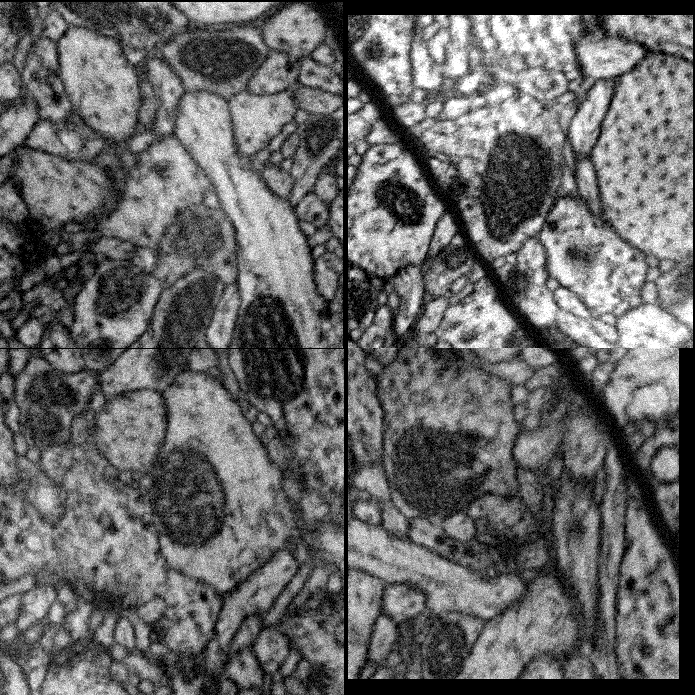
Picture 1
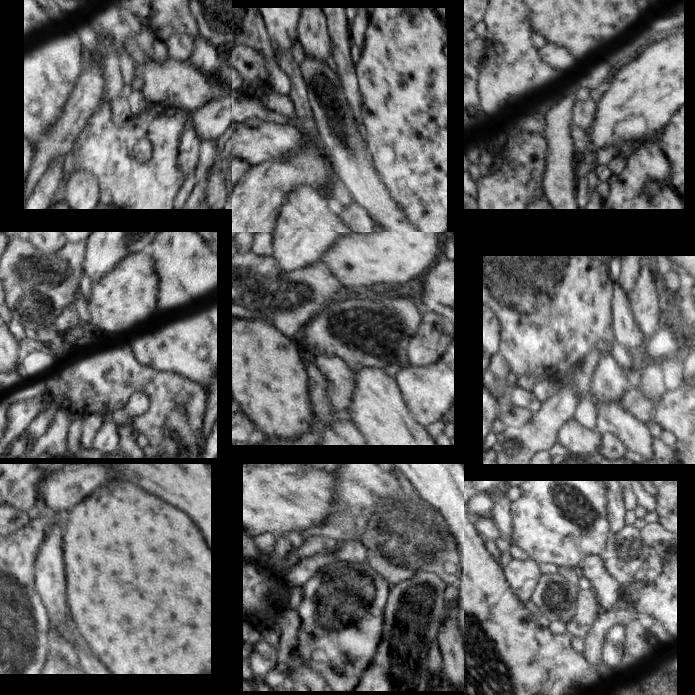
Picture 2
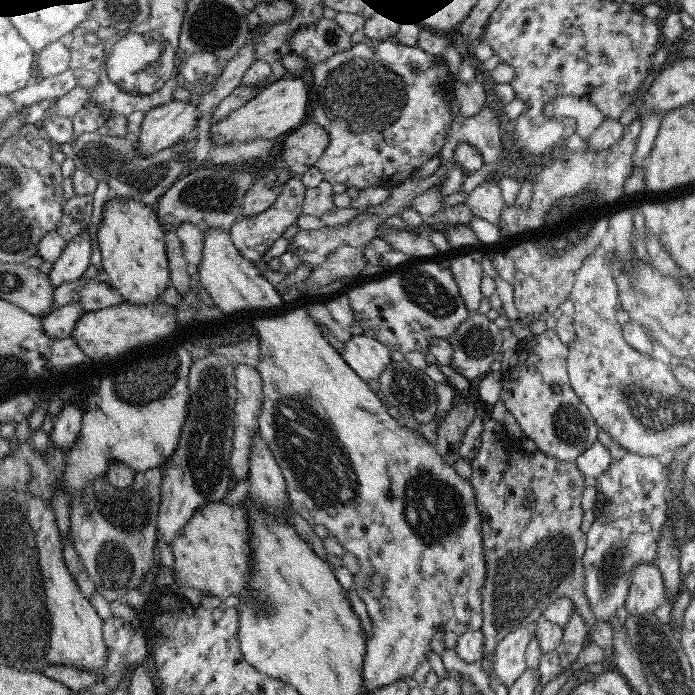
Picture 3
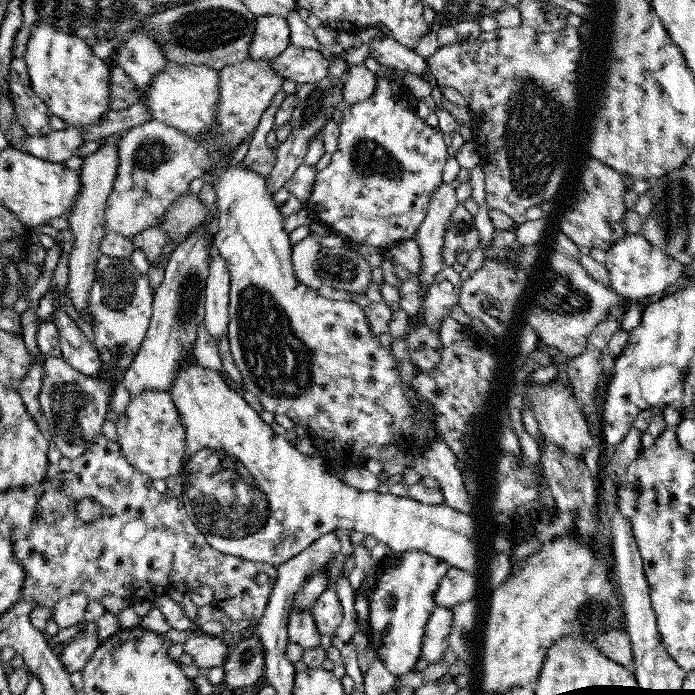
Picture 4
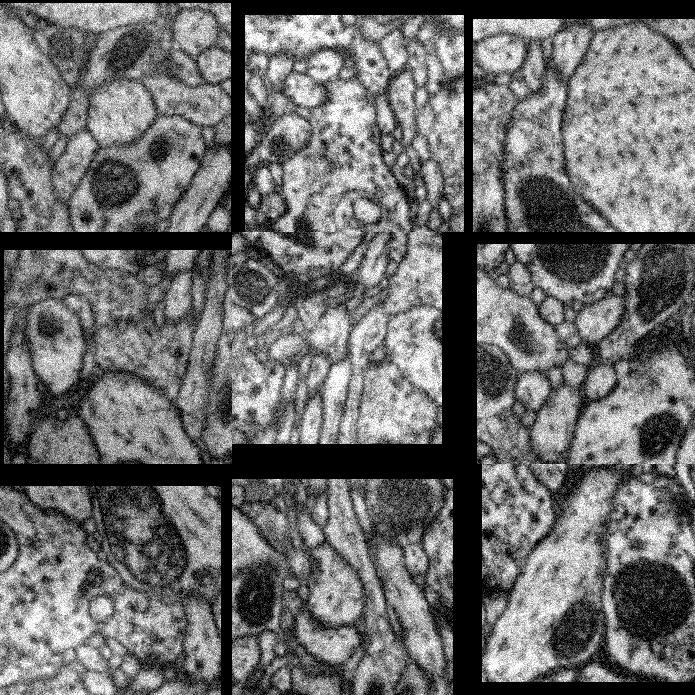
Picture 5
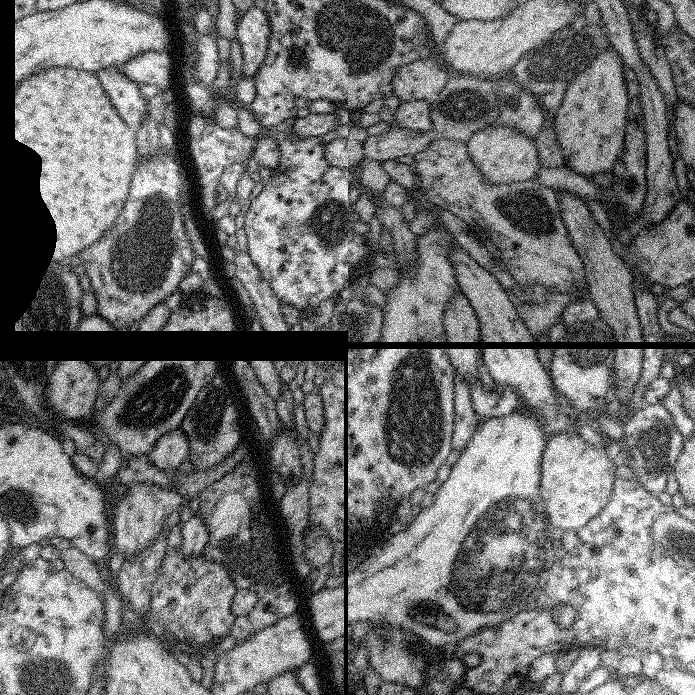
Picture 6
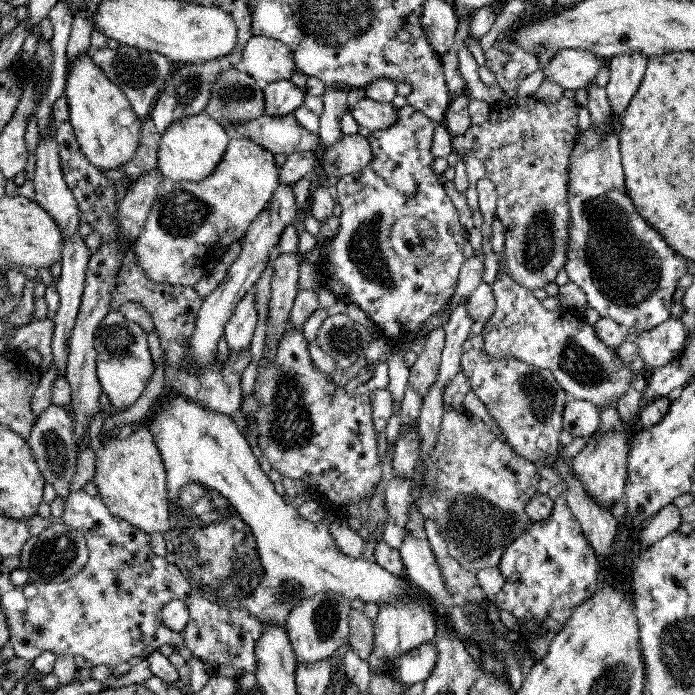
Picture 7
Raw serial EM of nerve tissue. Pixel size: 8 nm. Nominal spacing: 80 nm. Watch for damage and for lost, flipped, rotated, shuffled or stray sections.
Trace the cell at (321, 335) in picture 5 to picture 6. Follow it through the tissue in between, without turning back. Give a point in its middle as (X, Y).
(267, 306)

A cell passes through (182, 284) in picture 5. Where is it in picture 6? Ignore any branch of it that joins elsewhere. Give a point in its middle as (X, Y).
(461, 328)

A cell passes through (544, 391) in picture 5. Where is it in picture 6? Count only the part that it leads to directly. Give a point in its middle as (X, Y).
(170, 451)

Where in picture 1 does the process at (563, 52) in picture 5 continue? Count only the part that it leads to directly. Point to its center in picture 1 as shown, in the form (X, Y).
(583, 127)

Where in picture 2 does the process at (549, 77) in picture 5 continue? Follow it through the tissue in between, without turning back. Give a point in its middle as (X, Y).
(596, 24)

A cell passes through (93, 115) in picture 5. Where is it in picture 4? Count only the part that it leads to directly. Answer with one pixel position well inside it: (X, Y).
(181, 96)

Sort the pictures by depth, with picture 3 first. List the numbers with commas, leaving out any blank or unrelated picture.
3, 2, 1, 4, 6, 7, 5

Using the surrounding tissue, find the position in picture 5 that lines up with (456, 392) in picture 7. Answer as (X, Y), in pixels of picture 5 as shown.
(369, 338)

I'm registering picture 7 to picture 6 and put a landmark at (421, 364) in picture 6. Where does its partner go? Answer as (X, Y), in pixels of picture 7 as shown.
(279, 369)

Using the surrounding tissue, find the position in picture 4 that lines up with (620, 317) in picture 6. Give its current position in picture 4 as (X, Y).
(84, 253)

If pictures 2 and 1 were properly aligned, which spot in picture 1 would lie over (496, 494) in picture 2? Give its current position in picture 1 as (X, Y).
(325, 183)

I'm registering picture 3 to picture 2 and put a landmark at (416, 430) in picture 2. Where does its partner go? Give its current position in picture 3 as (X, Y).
(244, 268)

